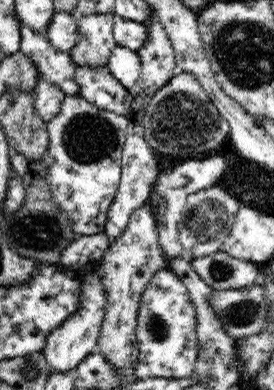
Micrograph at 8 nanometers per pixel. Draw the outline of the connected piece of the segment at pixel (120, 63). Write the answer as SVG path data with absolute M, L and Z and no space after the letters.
M115 44L112 48L107 66L114 78L120 80L122 86L128 91L140 79L142 60L140 54L132 48Z

